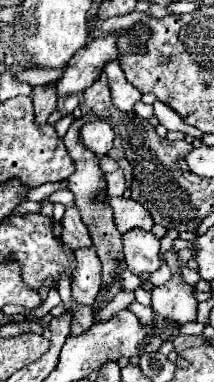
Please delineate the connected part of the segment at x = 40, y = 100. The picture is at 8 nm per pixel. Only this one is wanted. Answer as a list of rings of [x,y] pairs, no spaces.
[[[52,82],[50,84],[44,84],[44,86],[36,86],[32,90],[32,100],[34,100],[34,112],[36,112],[36,120],[40,124],[44,124],[48,120],[48,116],[56,110],[56,92],[52,88]]]

